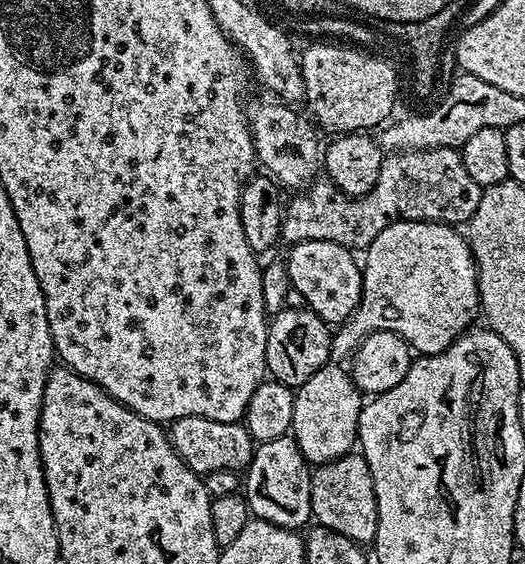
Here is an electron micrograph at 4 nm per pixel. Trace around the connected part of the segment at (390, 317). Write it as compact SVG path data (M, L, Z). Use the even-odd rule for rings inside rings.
M440 221L395 222L373 239L365 250L365 256L367 258L361 261L361 303L354 315L331 334L332 362L350 362L367 334L375 333L378 329L393 331L416 354L426 355L445 351L445 347L449 347L476 324L475 316L478 318L481 313L479 273L475 270L475 256L471 254L466 236L454 224L443 224Z

